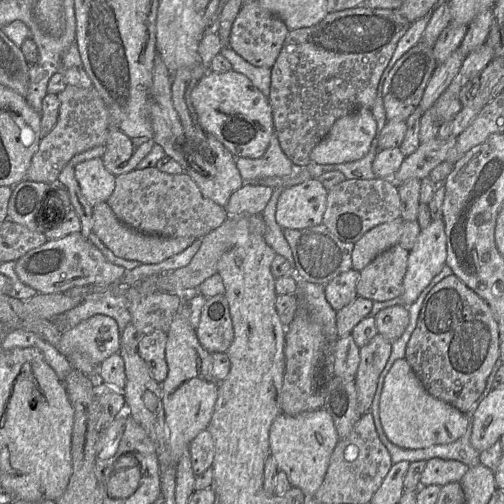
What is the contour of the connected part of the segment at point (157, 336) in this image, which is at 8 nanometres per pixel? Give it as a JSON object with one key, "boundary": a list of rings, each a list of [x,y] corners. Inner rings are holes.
{"boundary":[[[156,331],[142,336],[138,353],[146,363],[150,374],[157,383],[162,384],[168,375],[166,362],[167,333]]]}

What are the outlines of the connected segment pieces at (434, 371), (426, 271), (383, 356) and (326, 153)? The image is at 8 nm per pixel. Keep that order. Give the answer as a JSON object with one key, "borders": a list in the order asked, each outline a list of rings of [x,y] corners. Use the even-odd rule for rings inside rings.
{"borders":[[[[456,275],[444,278],[424,300],[405,358],[429,394],[467,413],[485,390],[493,366],[500,359],[499,326],[489,304]]],[[[435,219],[421,229],[409,251],[407,271],[403,278],[401,299],[409,307],[445,266],[447,257],[445,224]]],[[[380,334],[360,348],[360,363],[355,385],[361,414],[366,414],[371,409],[379,376],[388,362],[391,352],[392,342]]],[[[357,109],[333,124],[327,135],[312,149],[310,159],[317,164],[359,160],[369,151],[376,129],[371,109]]]]}

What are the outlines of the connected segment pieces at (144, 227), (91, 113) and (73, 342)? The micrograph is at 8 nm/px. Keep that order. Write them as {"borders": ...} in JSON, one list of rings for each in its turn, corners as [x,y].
{"borders":[[[[156,167],[134,169],[116,176],[115,189],[106,203],[128,227],[163,237],[198,239],[218,228],[227,219],[225,207],[204,197],[188,174],[168,174]]],[[[67,84],[65,89],[57,95],[60,100],[58,120],[51,132],[42,137],[39,148],[27,170],[27,180],[55,183],[60,172],[73,156],[106,143],[109,112],[104,100],[93,85],[82,88]]],[[[96,314],[66,329],[57,346],[63,355],[80,353],[91,363],[100,365],[121,348],[120,332],[116,321],[106,315]]]]}

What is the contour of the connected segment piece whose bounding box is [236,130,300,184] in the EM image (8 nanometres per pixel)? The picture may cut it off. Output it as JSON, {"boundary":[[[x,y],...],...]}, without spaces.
{"boundary":[[[275,130],[264,154],[259,158],[236,157],[236,166],[243,184],[246,180],[260,180],[264,177],[285,176],[296,170],[295,164],[285,155]]]}

